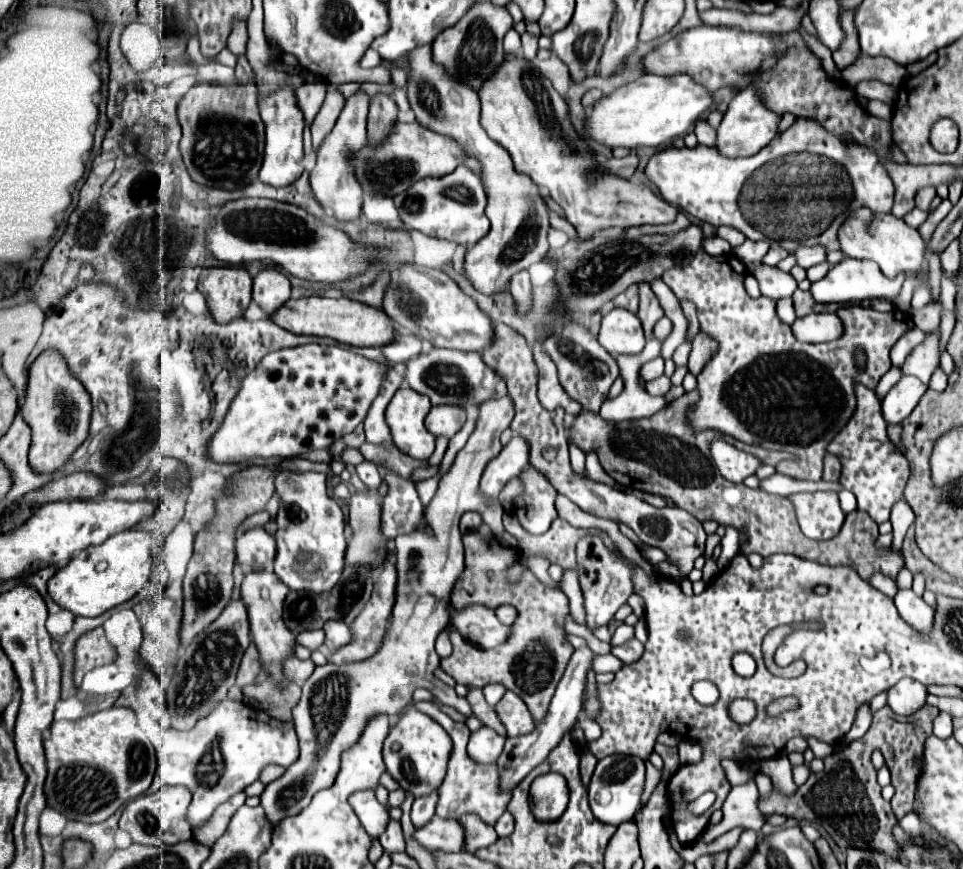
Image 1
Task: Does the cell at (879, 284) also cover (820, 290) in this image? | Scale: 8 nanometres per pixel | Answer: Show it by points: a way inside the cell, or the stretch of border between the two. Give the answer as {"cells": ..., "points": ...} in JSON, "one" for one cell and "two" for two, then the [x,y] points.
{"cells":"one","points":[[850,286]]}

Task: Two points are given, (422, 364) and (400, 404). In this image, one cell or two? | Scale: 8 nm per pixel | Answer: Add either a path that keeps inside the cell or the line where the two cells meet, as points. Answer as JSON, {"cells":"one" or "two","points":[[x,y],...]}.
{"cells":"two","points":[[403,386],[409,387],[409,389],[415,390],[420,394],[425,394],[428,398],[430,398],[431,403],[433,405]]}

